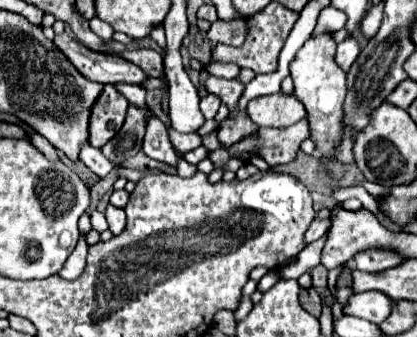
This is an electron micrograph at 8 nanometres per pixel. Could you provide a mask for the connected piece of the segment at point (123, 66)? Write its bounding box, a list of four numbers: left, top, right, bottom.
[53,33,149,85]

